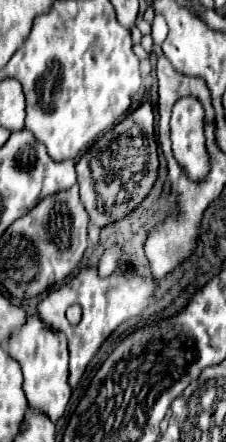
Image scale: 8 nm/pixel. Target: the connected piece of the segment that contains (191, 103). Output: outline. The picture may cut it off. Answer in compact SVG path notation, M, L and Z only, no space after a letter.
M181 98L173 106L171 142L173 154L189 178L201 180L209 170L209 162L203 138L203 106L197 98Z

